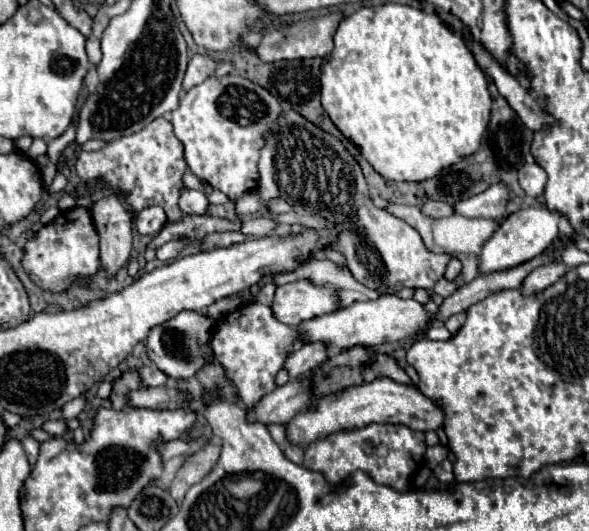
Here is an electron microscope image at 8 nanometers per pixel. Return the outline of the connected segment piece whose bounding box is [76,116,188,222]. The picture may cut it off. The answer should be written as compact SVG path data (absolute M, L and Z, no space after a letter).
M164 116L156 118L132 136L124 136L106 144L98 152L80 152L76 160L76 172L80 180L104 176L106 186L126 196L130 212L144 210L146 206L162 206L170 222L178 222L182 218L178 198L180 190L184 188L182 174L186 170L188 164L184 164L184 148L180 148L180 140L172 136L172 124Z

